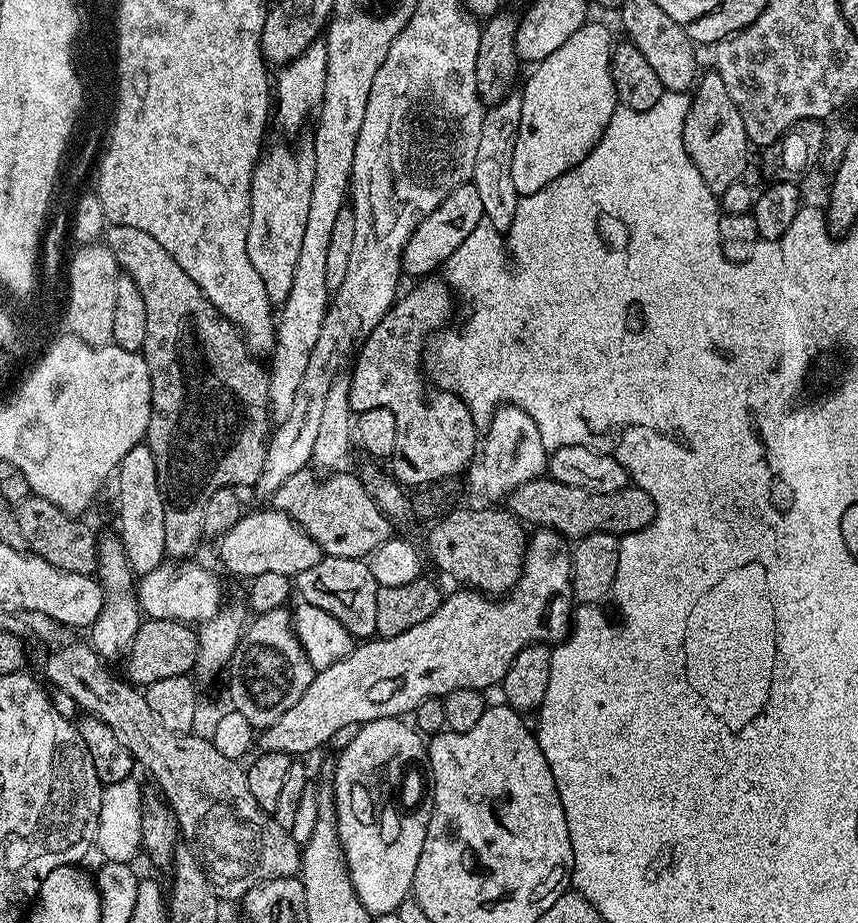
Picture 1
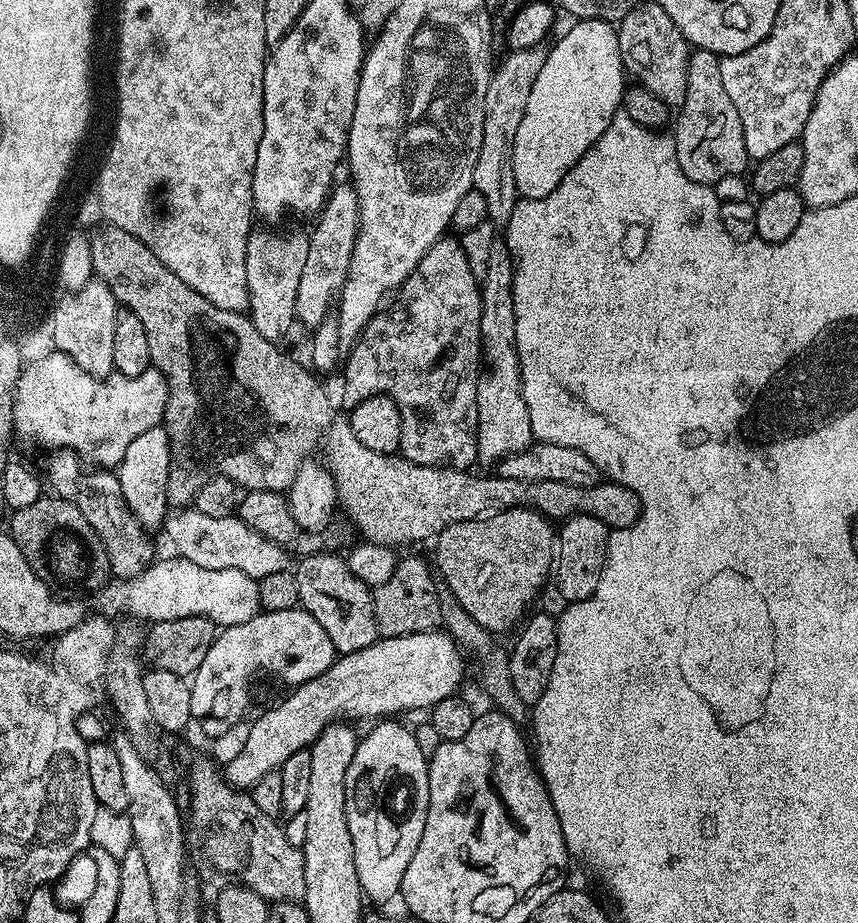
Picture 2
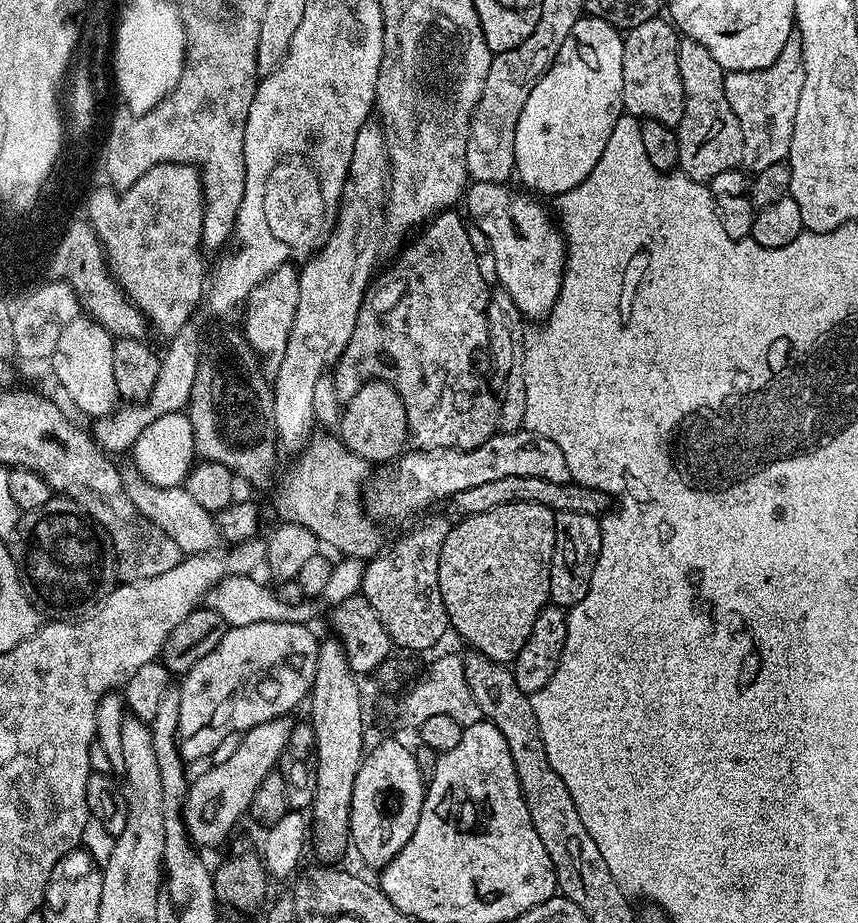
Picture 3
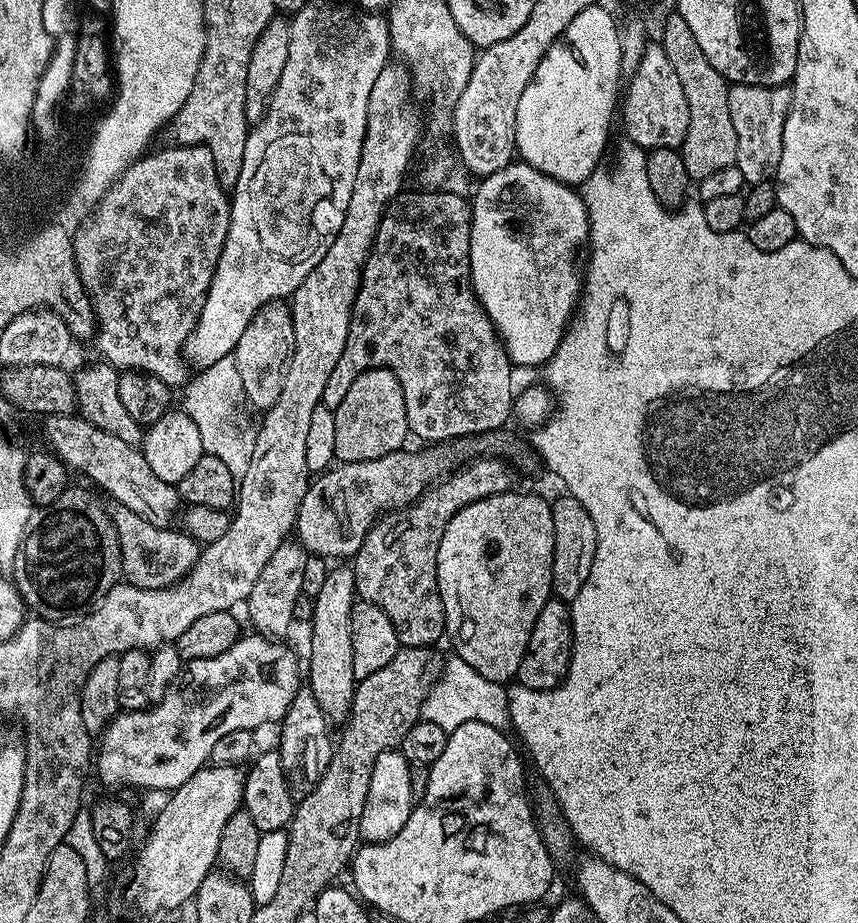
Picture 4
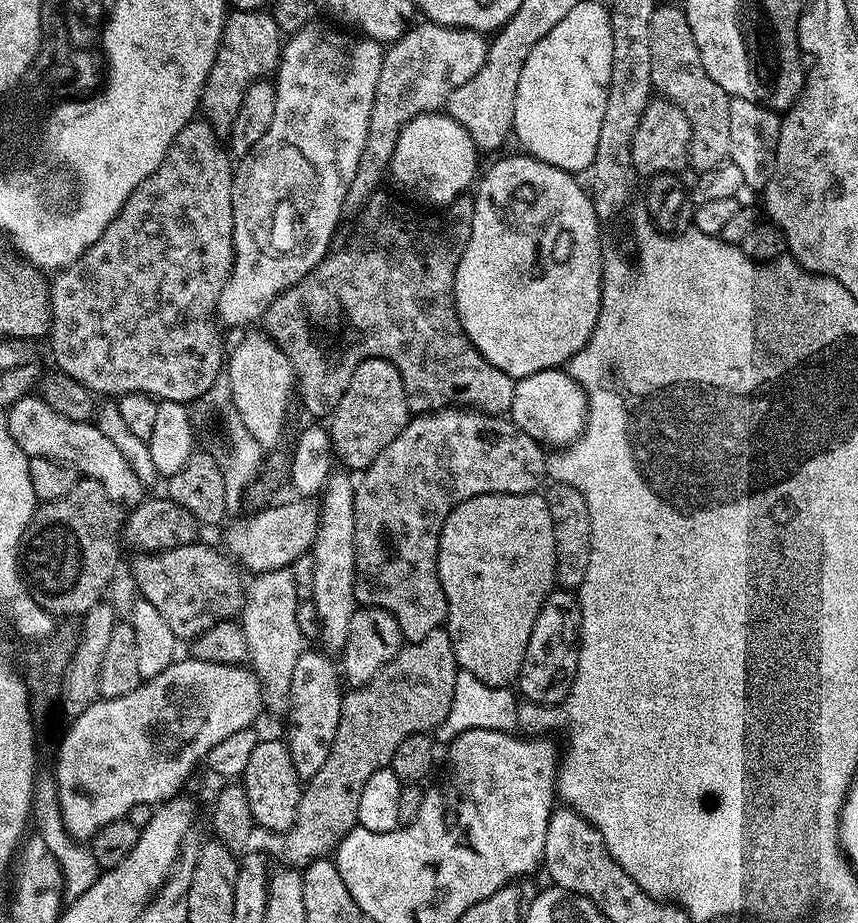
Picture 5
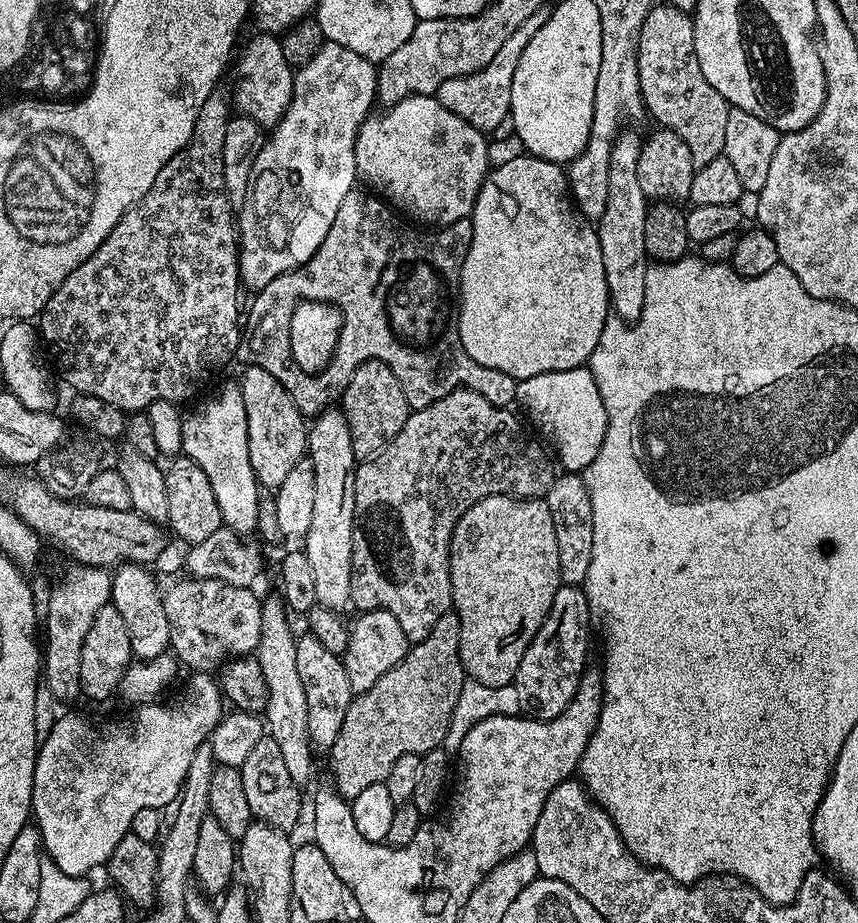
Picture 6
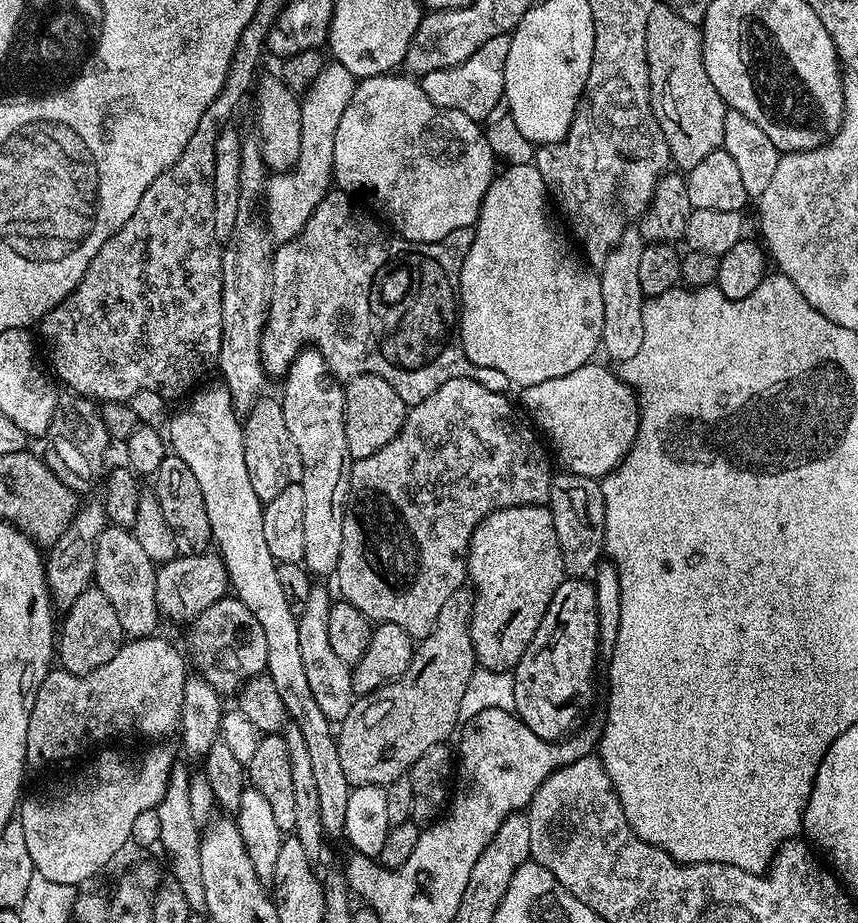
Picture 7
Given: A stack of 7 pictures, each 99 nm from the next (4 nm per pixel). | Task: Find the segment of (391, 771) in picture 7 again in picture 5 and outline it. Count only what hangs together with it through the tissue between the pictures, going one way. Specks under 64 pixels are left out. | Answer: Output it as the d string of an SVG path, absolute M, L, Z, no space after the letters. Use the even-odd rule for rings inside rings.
M437 630L426 638L405 643L396 657L382 670L378 670L374 678L370 678L370 682L344 692L342 714L338 718L338 734L334 734L334 746L330 746L330 754L326 757L322 770L310 777L301 791L296 821L283 833L285 865L303 870L308 867L310 861L322 860L335 853L340 839L352 828L357 827L358 802L362 799L362 786L366 786L370 774L391 765L394 750L398 750L402 738L406 738L411 732L431 733L439 729L440 724L450 714L455 698L457 671L452 640L447 631Z

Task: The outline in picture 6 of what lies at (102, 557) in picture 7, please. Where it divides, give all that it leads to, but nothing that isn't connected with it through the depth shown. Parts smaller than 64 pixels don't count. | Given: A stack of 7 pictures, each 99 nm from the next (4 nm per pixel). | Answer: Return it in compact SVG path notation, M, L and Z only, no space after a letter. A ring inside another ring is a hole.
M125 562L119 565L111 575L111 603L121 615L122 622L126 622L131 652L139 661L163 656L170 646L169 619L166 618L163 597L159 586L157 588L149 572L151 571L143 565Z

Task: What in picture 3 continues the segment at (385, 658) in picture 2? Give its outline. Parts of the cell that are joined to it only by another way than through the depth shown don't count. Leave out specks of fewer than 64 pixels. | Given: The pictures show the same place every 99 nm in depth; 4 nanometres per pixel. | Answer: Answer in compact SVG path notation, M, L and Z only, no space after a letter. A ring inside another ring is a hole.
M279 716L254 726L240 736L238 750L234 750L232 757L226 758L226 762L208 766L197 780L195 778L189 783L188 796L184 800L184 822L194 845L201 849L212 848L231 834L236 819L247 813L250 798L254 798L254 790L258 790L262 778L277 771L280 761L284 759L292 726L293 721L288 716Z

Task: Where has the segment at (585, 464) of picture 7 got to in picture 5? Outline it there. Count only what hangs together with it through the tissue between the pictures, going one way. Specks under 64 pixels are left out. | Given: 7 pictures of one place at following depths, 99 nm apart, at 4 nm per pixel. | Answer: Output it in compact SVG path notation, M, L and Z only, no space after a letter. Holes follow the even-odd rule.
M547 368L538 374L523 376L515 381L515 386L510 419L526 434L530 434L530 438L544 446L567 446L583 434L590 405L582 386L578 386L576 379L567 371Z

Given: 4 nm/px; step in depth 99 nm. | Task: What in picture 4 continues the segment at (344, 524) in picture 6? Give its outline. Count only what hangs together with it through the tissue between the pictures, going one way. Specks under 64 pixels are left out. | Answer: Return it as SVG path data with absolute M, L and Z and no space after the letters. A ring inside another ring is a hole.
M340 568L337 572L329 571L325 575L324 581L322 582L322 590L314 597L314 603L312 606L312 619L310 621L310 627L312 627L312 645L308 648L308 664L306 660L306 688L314 694L314 698L318 702L318 706L322 706L322 710L327 714L329 721L333 725L340 726L347 721L350 710L352 709L352 699L356 693L357 679L354 674L354 646L352 645L352 605L354 603L354 597L356 596L356 578L351 571L348 572L344 568Z

